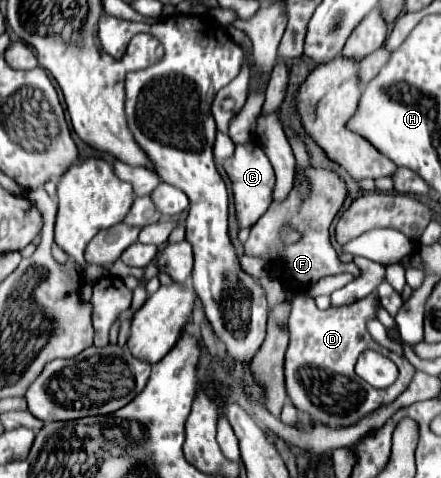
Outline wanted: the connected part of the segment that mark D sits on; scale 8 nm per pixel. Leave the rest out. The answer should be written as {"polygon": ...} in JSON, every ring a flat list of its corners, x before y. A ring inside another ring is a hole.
{"polygon":[[297,294,291,300,291,314,287,320,291,340,285,354,287,394,291,402,295,404,295,408,301,412,307,412,313,422,321,422,331,428,351,426,363,416,375,412,379,406,393,402,409,386,415,372,409,360,397,354,391,354,389,350,381,350,381,346,373,342,373,338,369,336,365,328,365,322,369,318,375,318,375,300,377,300,377,294,371,294,349,306,329,308,329,310,319,310,313,298,305,294],[367,348,381,350,387,358,391,358,397,364,399,378,393,386,385,390,377,390,355,374,357,356],[337,374,349,384,339,384,339,382,331,384,331,376,337,376]]}

